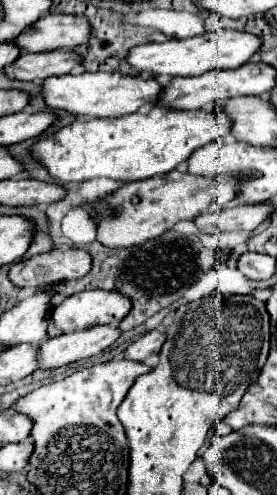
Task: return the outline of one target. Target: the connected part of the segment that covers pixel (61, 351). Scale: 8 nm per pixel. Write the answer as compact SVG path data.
M95 325L47 339L39 347L39 365L41 369L57 369L67 363L93 357L111 347L119 335L121 329L117 325Z

